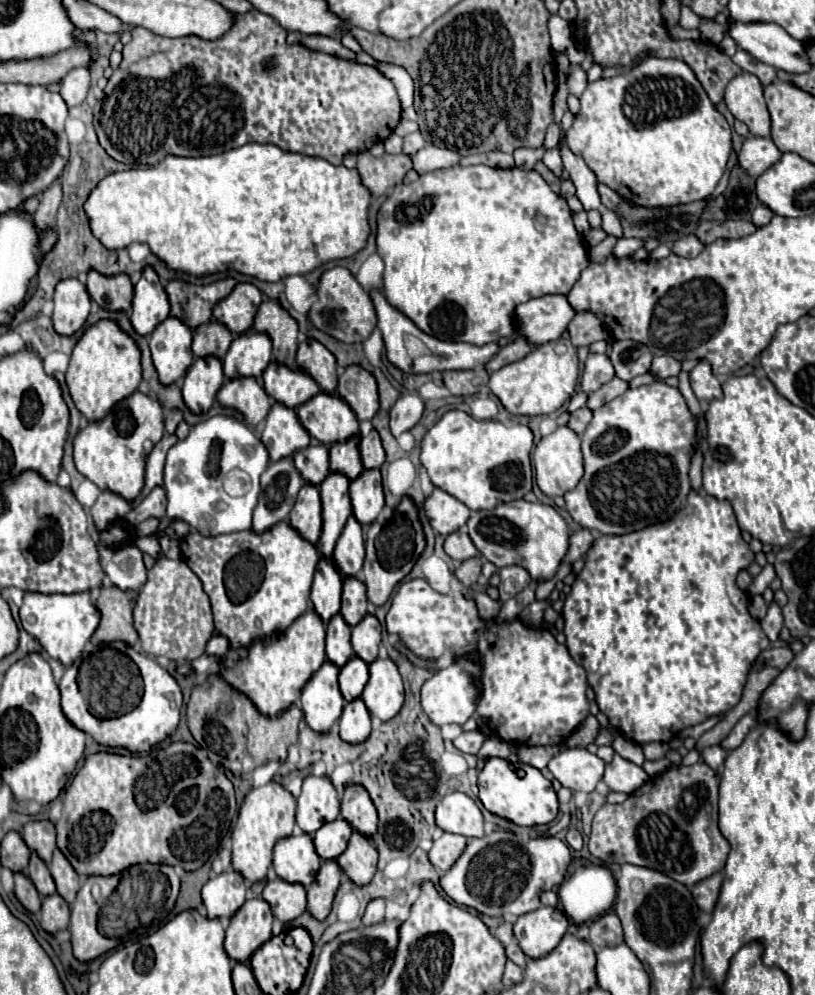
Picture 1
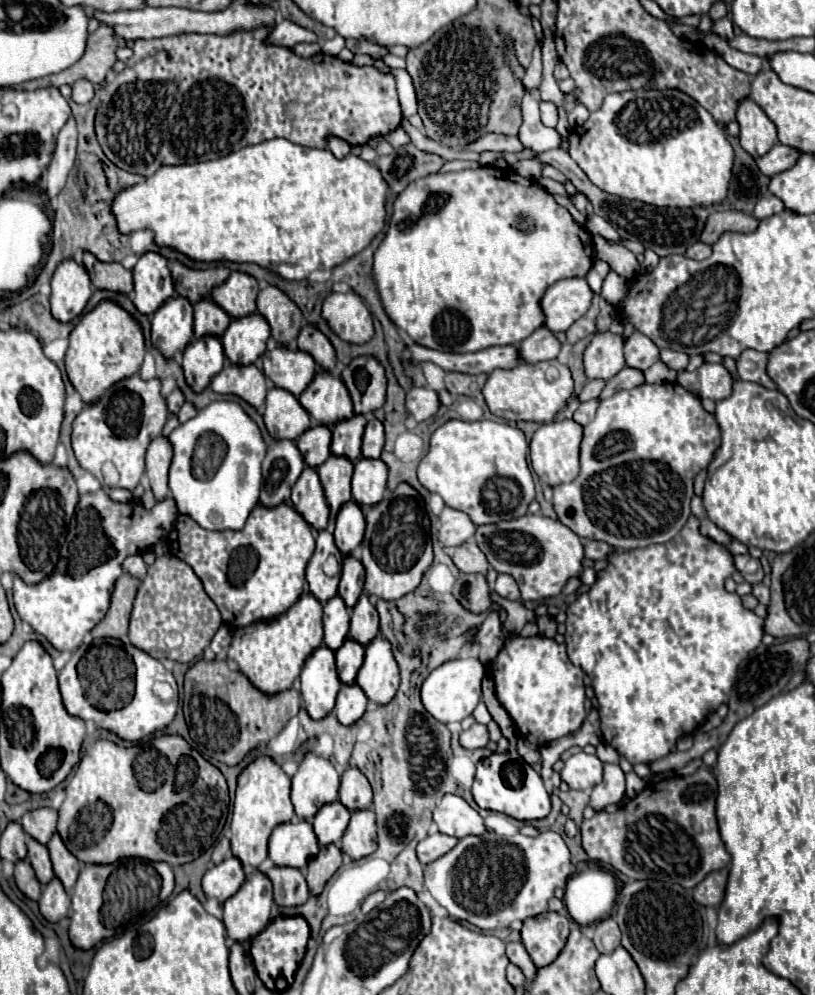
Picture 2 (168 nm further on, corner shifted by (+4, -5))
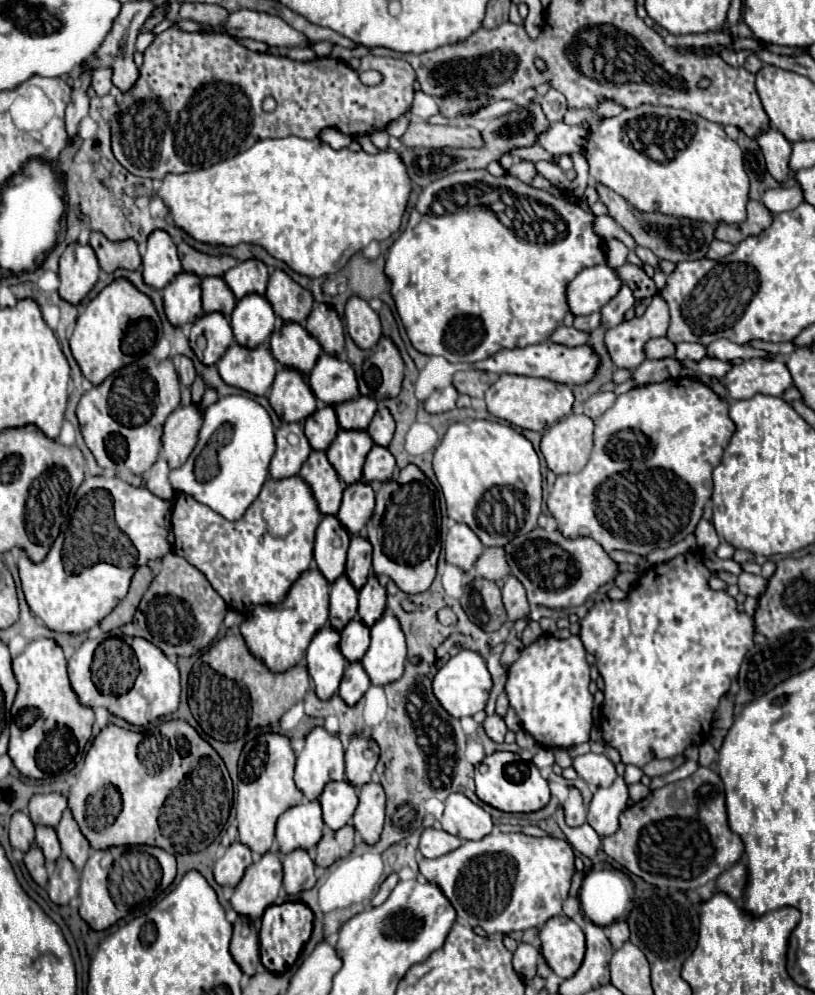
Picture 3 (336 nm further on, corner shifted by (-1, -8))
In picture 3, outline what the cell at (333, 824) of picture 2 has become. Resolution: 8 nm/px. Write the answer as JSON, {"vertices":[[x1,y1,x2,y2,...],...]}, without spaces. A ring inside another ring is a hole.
{"vertices":[[329,783,319,797,323,809,323,821,331,831,339,831,347,825,357,809,357,791,347,783]]}

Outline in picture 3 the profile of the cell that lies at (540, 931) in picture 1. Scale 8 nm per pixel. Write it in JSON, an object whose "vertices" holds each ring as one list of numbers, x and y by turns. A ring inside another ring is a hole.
{"vertices":[[567,915,551,917,547,925,541,925,539,941,541,955,555,975,567,979,579,969,585,953,585,935]]}

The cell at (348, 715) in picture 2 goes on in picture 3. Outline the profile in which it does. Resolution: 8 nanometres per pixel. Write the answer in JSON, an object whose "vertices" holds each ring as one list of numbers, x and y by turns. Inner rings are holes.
{"vertices":[[349,663,347,669,345,669,345,675,343,675,343,681,341,681,341,687,339,687,339,697,355,707,359,703,359,699,369,691,371,687,371,681,365,673,365,669,361,667,361,663]]}

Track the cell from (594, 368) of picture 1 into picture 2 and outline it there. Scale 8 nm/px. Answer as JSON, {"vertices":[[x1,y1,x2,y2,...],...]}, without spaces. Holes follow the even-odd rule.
{"vertices":[[596,332,584,352,584,368,590,380,610,380,624,366,624,338,612,332]]}

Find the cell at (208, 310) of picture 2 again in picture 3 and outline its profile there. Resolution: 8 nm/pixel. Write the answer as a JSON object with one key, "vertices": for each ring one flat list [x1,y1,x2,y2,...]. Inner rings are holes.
{"vertices":[[207,277,201,281,203,313,223,313,227,319,235,309,235,297,221,277]]}

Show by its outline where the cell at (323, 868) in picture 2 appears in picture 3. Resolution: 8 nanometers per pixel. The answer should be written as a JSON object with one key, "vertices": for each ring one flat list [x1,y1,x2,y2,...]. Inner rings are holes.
{"vertices":[[345,825,339,831,325,831,315,851,315,865,327,869,335,861,339,861,339,857,347,857,347,853,353,851,353,839,355,829,351,825]]}

